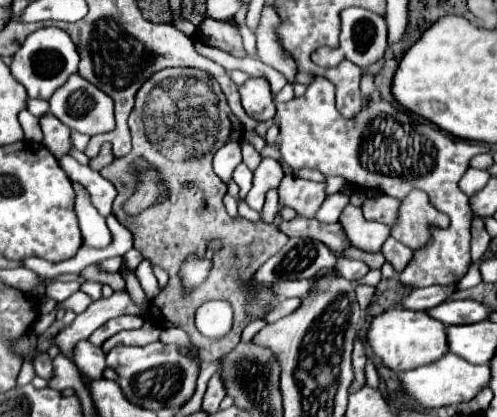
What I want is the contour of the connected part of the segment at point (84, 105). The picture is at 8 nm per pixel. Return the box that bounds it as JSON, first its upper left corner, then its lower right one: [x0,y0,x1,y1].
[50,73,116,135]

